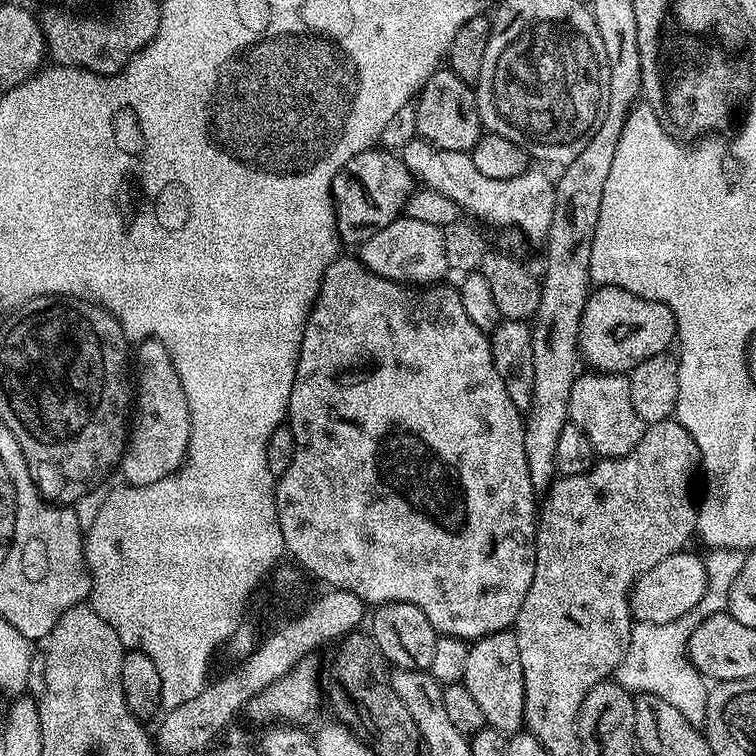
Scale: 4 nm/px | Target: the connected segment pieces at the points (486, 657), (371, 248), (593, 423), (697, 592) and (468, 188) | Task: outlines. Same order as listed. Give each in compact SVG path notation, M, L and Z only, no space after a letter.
M515 631L495 632L475 641L468 650L466 674L462 682L477 700L487 727L505 734L515 734L525 727L526 686Z
M401 215L399 220L390 222L390 226L370 234L370 238L362 241L358 248L358 258L371 272L396 284L409 286L428 286L443 281L447 277L444 275L450 272L442 229L406 215Z
M588 370L581 374L570 390L568 418L577 424L586 438L590 438L600 458L630 454L634 446L638 446L646 427L644 420L634 411L634 402L630 402L628 376L618 372Z
M691 550L675 552L670 558L662 558L658 566L650 566L632 585L628 597L632 615L642 624L674 622L693 612L708 589L708 575L703 559Z
M419 138L411 140L402 149L402 159L412 172L413 177L423 187L433 188L440 194L446 194L446 198L450 198L456 203L457 209L464 211L465 208L469 212L469 214L467 213L469 217L477 216L477 218L472 218L477 221L485 220L488 224L509 224L510 227L517 228L522 235L529 236L532 240L543 241L547 237L550 224L554 222L554 194L556 193L556 185L551 175L548 177L544 172L529 170L518 174L518 178L486 178L486 174L482 174L479 172L478 166L474 166L469 153L458 150L442 150L431 144L429 140Z

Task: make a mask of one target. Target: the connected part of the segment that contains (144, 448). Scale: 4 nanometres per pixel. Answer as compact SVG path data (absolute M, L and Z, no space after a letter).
M158 339L145 340L134 360L140 363L140 377L134 380L134 415L130 420L130 443L118 465L129 485L153 484L179 472L188 455L192 433L190 406L182 388L172 355Z

